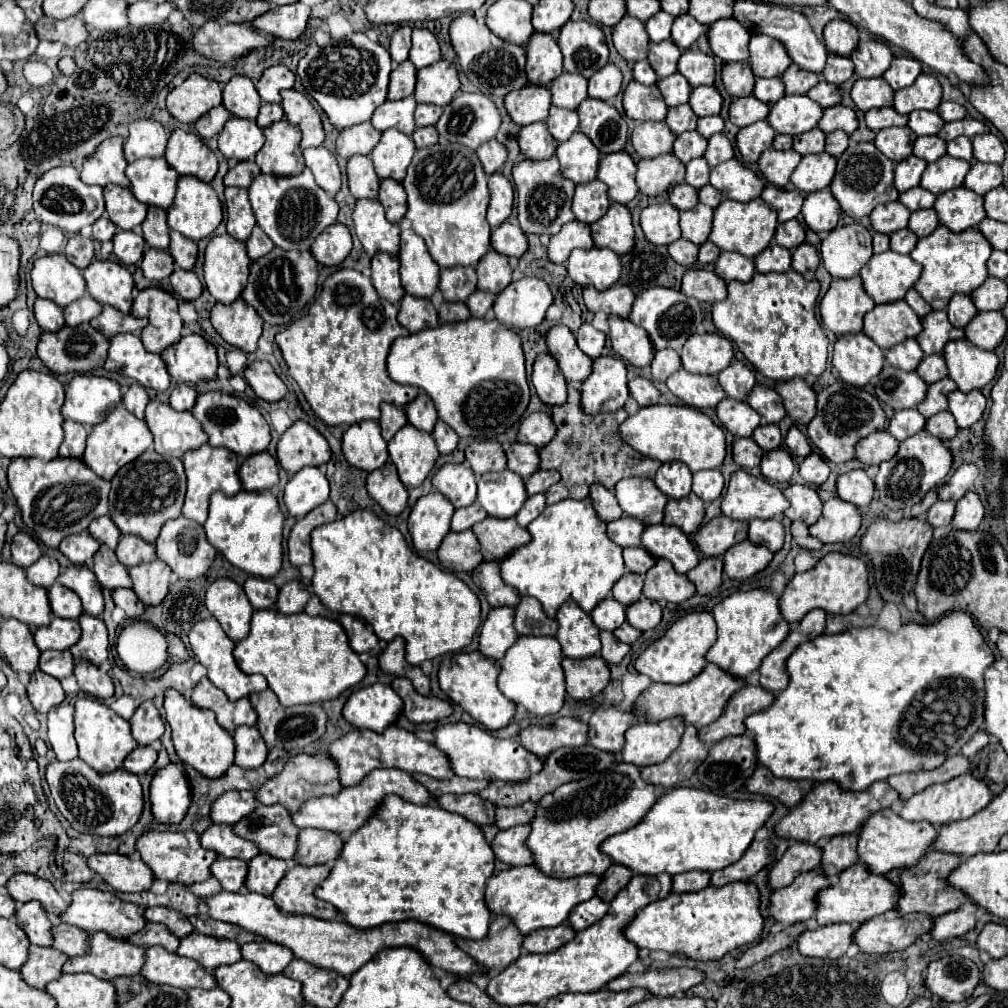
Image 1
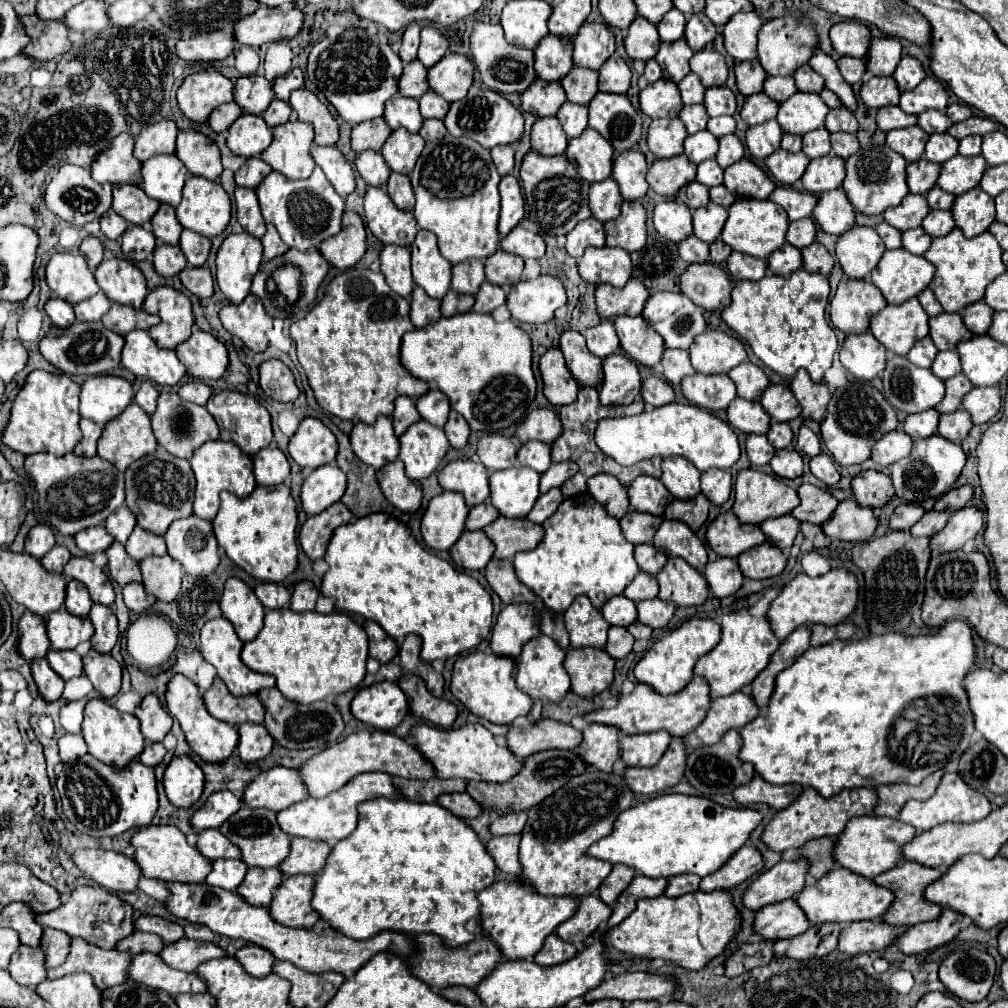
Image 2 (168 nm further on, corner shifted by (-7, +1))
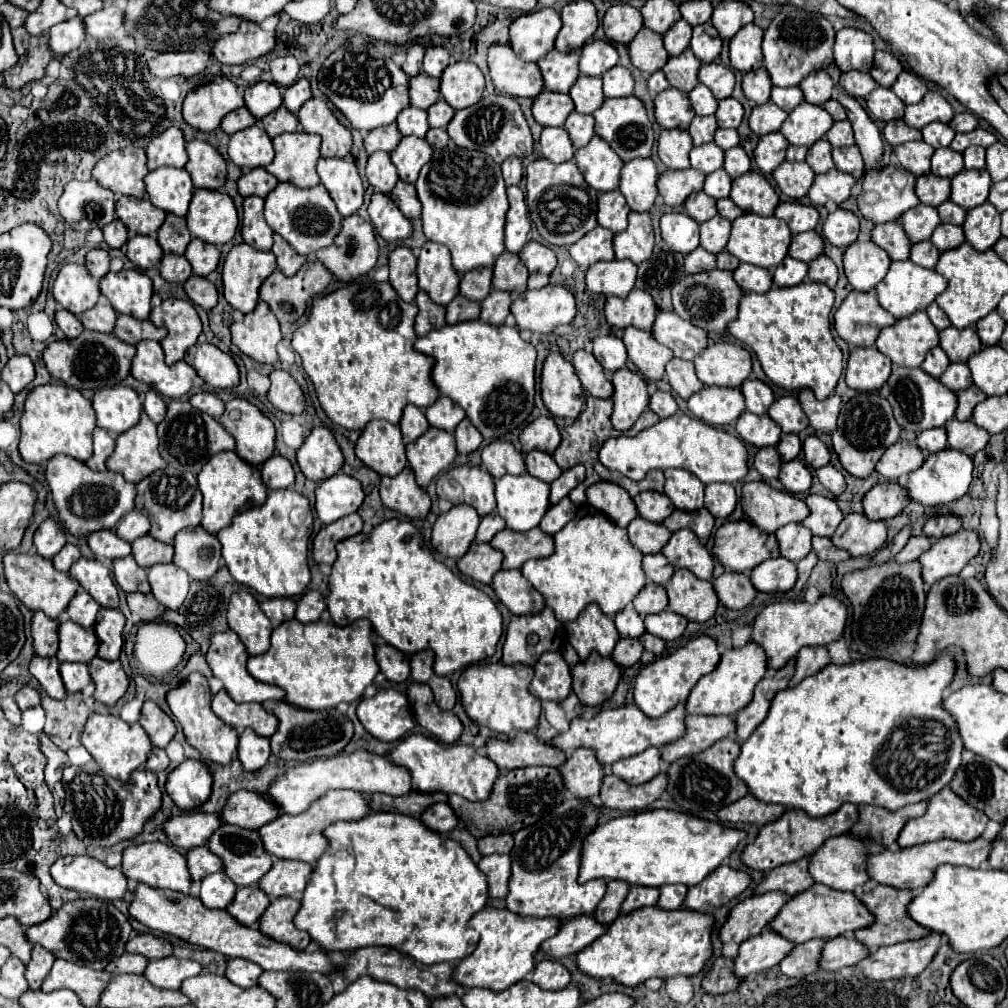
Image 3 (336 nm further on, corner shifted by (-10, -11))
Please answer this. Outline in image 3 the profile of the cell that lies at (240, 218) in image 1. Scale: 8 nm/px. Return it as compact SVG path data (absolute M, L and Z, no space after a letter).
M248 196L242 214L242 238L258 250L272 248L272 228L264 220L264 198Z

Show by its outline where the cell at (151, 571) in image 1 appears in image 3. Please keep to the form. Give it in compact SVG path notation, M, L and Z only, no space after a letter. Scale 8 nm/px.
M156 564L148 570L148 582L152 586L152 594L166 608L180 608L188 594L190 578L176 564Z

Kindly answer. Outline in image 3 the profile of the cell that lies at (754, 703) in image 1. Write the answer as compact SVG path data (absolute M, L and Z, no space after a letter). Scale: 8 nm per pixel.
M686 716L684 718L686 734L676 742L670 742L662 748L662 762L672 764L682 756L698 754L710 748L716 740L722 740L734 734L734 720L728 716Z

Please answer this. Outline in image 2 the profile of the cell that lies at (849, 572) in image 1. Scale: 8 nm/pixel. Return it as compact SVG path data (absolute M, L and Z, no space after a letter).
M831 568L827 574L811 578L807 574L797 574L785 584L781 594L771 602L767 618L779 640L785 640L801 624L825 624L835 626L849 618L859 600L859 580L853 572L845 568Z

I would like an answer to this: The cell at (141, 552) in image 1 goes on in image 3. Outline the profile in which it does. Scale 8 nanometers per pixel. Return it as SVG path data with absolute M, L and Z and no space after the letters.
M140 536L132 542L132 556L142 568L150 568L158 562L172 562L174 548L172 544L164 544L152 536Z

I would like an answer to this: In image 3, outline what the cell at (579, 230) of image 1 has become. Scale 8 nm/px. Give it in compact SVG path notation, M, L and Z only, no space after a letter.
M596 226L584 238L580 238L576 244L570 246L570 254L576 260L576 264L584 270L594 262L614 260L612 238L614 238L614 232L610 232L608 228Z

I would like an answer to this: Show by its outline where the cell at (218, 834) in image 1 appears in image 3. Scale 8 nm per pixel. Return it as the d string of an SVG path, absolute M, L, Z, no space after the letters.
M206 846L192 848L192 850L186 854L186 860L188 860L190 878L192 878L192 888L194 888L204 876L214 874L214 872L222 872L220 860L216 860L216 856L212 856Z

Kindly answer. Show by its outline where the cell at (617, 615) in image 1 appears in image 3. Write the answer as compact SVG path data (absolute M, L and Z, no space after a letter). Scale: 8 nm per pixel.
M636 610L618 612L614 616L614 622L616 622L616 628L618 628L620 636L624 636L624 638L638 638L638 636L642 636L646 632L642 616Z

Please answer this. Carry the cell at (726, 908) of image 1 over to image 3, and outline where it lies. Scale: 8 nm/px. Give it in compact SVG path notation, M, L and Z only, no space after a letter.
M644 906L628 914L620 914L618 920L608 924L606 932L576 954L576 966L590 978L612 978L616 984L636 988L648 978L672 978L672 976L696 976L712 956L710 934L714 918L710 914L680 910L662 910L658 906Z

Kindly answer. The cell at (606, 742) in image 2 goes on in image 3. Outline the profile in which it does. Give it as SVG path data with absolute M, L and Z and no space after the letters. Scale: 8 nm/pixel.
M586 748L568 754L558 772L566 790L570 790L576 798L598 796L604 770L600 768L600 764L596 764L596 756L592 756L592 752L588 752Z

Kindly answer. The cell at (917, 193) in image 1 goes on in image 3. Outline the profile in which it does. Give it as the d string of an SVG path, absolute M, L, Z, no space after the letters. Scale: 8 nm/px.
M946 200L944 204L940 204L940 206L938 206L938 212L940 212L942 222L956 224L956 226L962 226L962 222L964 222L964 218L966 218L966 210L960 208L958 204L954 204L952 200Z

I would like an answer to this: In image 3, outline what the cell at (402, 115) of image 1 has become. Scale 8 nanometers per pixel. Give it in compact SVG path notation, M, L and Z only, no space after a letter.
M408 106L408 108L404 108L404 112L400 112L396 124L400 126L400 132L404 136L424 138L428 132L428 114L426 114L426 110Z

